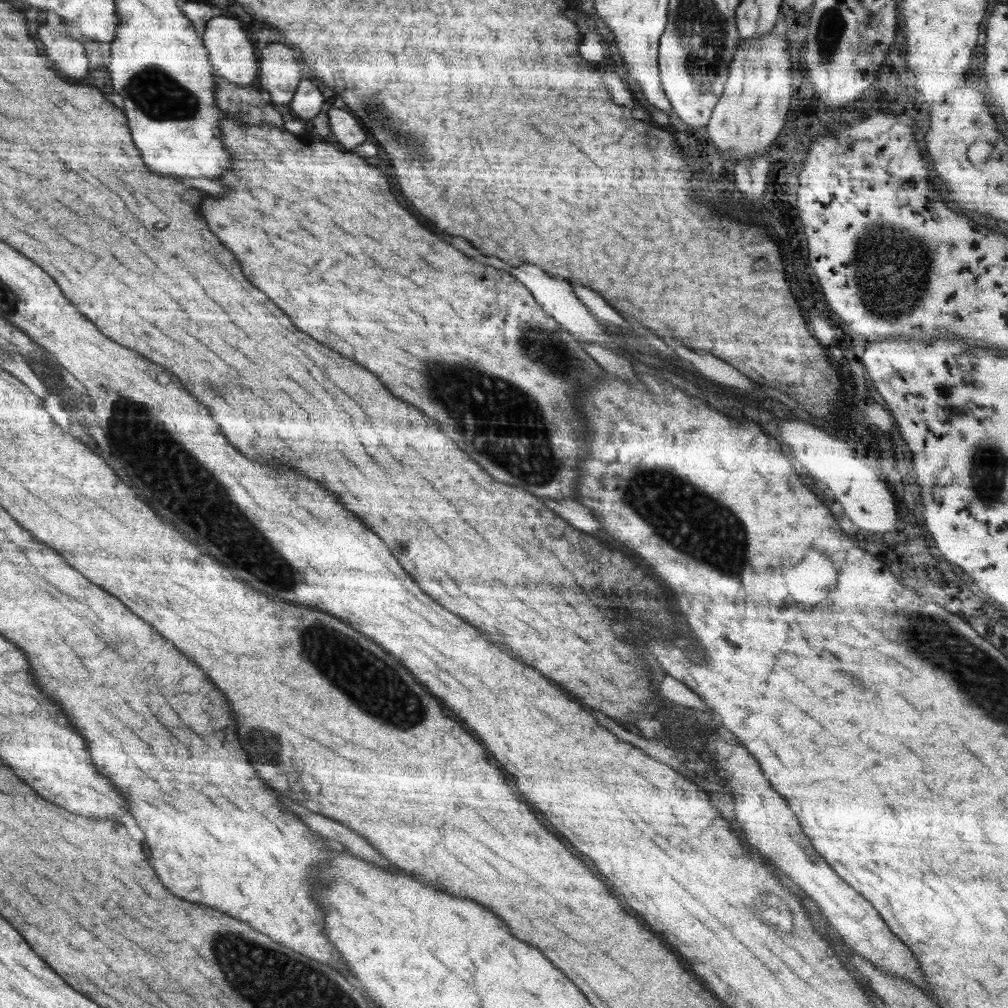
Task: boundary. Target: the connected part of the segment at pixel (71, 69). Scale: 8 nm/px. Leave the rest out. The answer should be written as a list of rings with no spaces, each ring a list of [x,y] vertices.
[[[40,26],[38,38],[42,40],[50,60],[58,62],[56,66],[64,74],[68,74],[72,78],[82,78],[88,74],[90,66],[88,66],[88,58],[86,58],[82,42],[78,42],[66,34],[60,34],[50,26]]]

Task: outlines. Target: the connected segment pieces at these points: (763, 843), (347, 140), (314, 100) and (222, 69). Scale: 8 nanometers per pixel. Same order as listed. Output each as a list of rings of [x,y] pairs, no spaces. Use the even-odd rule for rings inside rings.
[[[714,732],[708,736],[708,750],[712,754],[714,764],[726,776],[726,786],[730,786],[730,794],[734,795],[734,816],[746,836],[746,844],[766,856],[775,870],[787,874],[806,894],[819,906],[824,917],[843,938],[843,942],[855,950],[862,958],[869,960],[878,970],[886,975],[903,978],[924,992],[926,980],[914,954],[893,932],[888,930],[878,912],[850,888],[824,860],[814,852],[810,840],[802,834],[796,816],[790,812],[786,800],[770,788],[768,780],[762,776],[758,762],[746,752],[742,746],[732,746],[720,740]]]
[[[331,108],[327,109],[327,115],[332,130],[330,133],[334,134],[336,140],[344,144],[346,148],[354,148],[366,140],[366,132],[358,126],[352,114],[338,110],[338,108]]]
[[[310,78],[298,83],[294,96],[289,102],[292,113],[301,120],[314,118],[322,108],[326,107],[324,96]]]
[[[228,16],[212,18],[210,22],[207,22],[201,39],[206,47],[209,62],[218,76],[241,87],[246,87],[259,74],[259,51],[246,36],[246,32],[242,30],[242,24],[236,18],[228,18]]]

